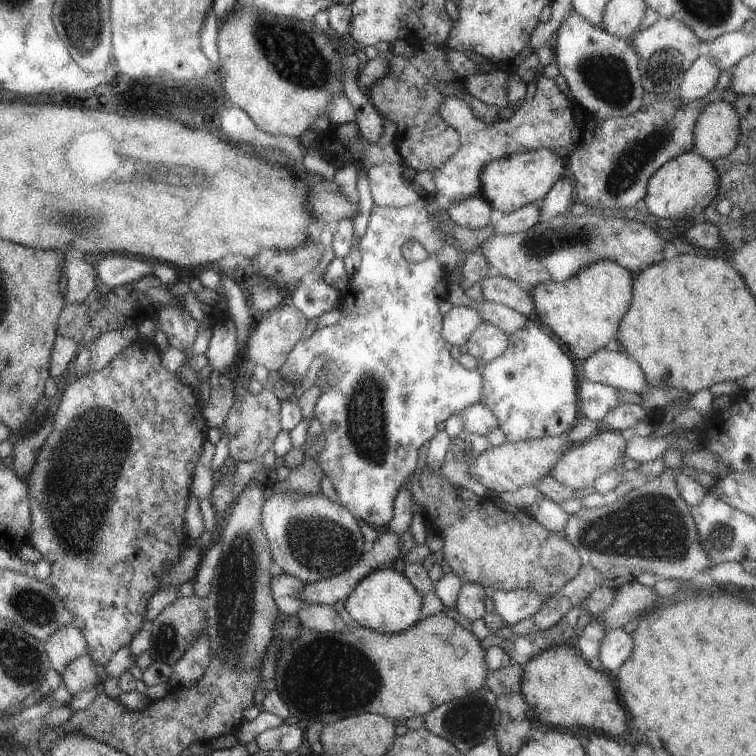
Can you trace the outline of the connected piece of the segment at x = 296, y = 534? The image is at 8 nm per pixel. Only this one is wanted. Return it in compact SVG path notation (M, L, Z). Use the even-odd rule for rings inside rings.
M321 493L319 494L268 494L261 506L261 530L268 542L272 565L270 575L276 573L299 578L305 583L328 578L344 572L364 550L365 543L360 534L361 523L347 510L343 510L335 501L332 502Z

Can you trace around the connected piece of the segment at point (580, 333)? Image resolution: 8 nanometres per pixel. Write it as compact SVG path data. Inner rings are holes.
M597 260L593 264L587 264L585 268L577 270L577 274L567 278L565 282L545 282L545 284L533 286L529 291L523 290L515 282L496 274L483 278L480 284L481 294L485 301L500 303L527 318L529 314L533 314L539 319L541 325L547 326L549 331L567 346L571 352L571 357L578 360L589 358L591 354L595 354L597 350L601 350L605 346L616 346L617 326L619 326L623 314L627 312L629 300L631 300L631 296L629 296L631 294L631 288L629 288L631 286L631 274L611 260Z

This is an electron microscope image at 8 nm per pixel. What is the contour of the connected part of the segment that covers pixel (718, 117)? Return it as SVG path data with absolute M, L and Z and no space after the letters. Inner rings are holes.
M712 96L693 124L692 149L702 158L715 161L735 148L739 117L731 102Z

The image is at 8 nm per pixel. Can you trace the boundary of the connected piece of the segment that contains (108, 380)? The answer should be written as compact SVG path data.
M135 338L127 348L123 348L119 354L101 370L95 370L91 374L84 374L77 378L73 384L64 386L59 391L58 406L52 418L52 430L41 448L37 452L35 463L25 476L29 492L30 526L27 543L41 555L41 559L51 565L51 574L47 583L55 596L63 602L65 610L71 612L73 620L69 625L75 628L84 638L87 644L87 655L100 669L103 668L111 656L121 648L128 646L131 638L141 628L146 606L153 594L160 588L161 576L175 566L179 556L183 554L181 548L185 546L184 507L190 492L190 484L193 472L197 465L201 448L207 439L207 426L203 422L201 404L198 395L193 390L177 380L175 374L167 372L161 366L160 352L155 350L154 342L145 342Z

